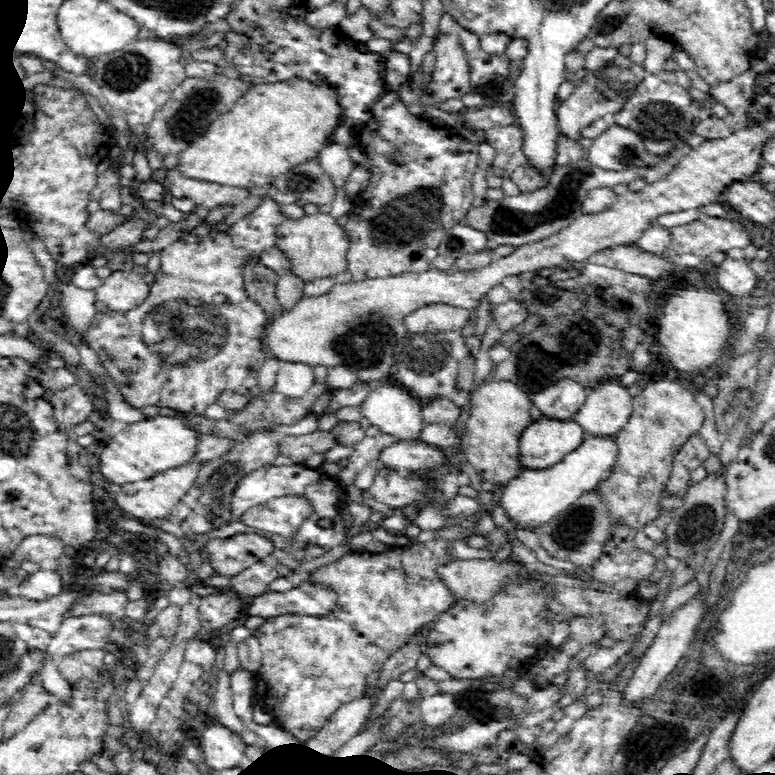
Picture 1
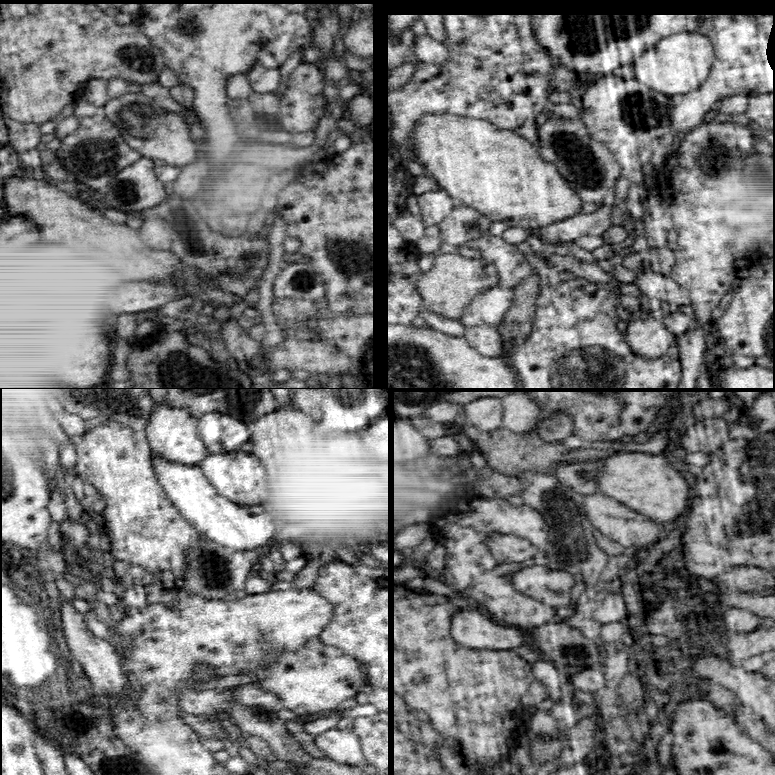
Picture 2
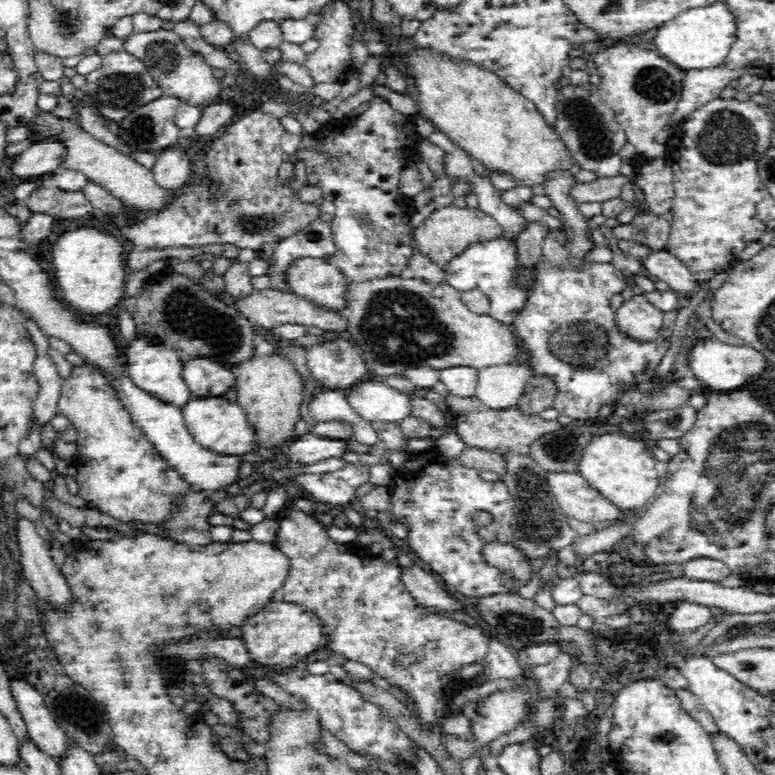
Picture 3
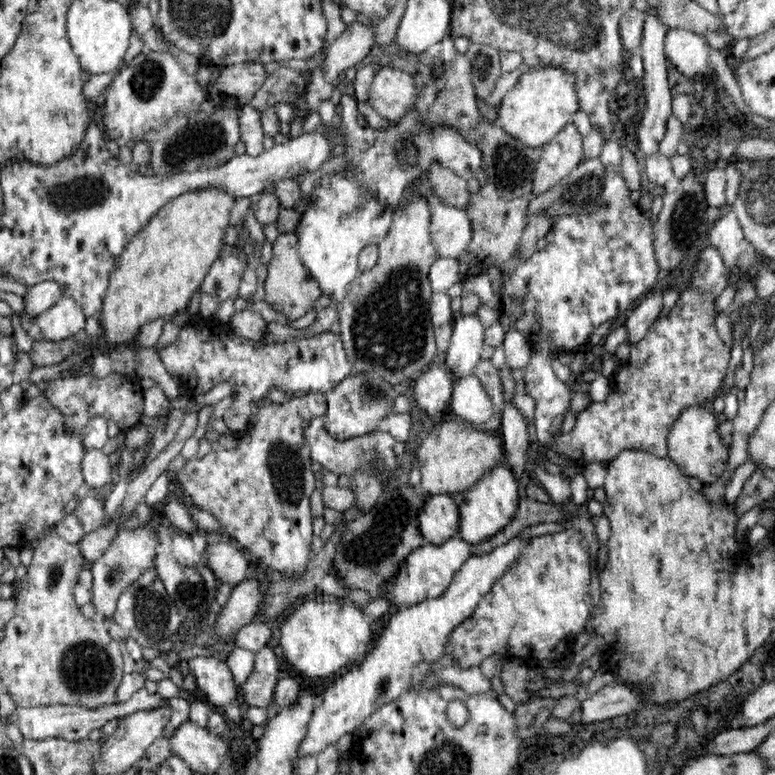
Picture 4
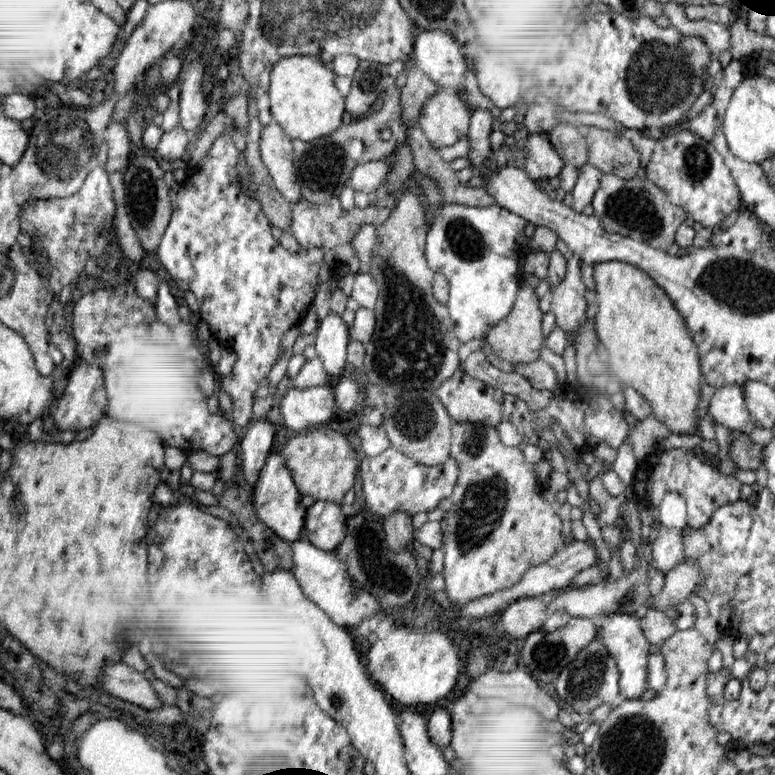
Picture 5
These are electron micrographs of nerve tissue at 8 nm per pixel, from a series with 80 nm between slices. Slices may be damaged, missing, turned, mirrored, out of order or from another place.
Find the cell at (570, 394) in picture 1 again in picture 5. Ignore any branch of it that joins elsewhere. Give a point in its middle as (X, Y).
(323, 526)

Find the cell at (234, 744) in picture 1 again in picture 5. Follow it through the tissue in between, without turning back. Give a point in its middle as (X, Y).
(7, 139)

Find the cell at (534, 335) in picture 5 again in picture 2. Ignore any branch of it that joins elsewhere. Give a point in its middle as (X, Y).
(452, 284)

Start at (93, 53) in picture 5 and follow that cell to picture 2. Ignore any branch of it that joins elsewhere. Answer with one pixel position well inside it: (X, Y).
(716, 762)

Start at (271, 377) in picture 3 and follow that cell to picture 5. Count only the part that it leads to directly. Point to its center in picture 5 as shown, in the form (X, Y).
(323, 463)

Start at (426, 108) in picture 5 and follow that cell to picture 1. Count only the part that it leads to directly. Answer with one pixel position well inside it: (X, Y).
(120, 291)

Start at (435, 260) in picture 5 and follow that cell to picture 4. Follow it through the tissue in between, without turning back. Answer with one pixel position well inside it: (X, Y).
(343, 219)

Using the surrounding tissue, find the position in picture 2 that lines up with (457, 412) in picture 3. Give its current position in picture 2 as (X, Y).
(482, 444)

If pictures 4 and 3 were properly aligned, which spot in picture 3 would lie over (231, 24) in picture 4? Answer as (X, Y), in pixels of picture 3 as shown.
(708, 168)

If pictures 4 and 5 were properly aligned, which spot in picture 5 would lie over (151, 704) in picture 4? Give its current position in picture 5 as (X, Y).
(561, 769)

